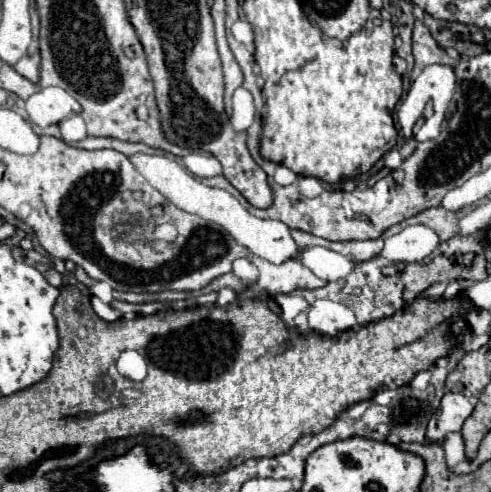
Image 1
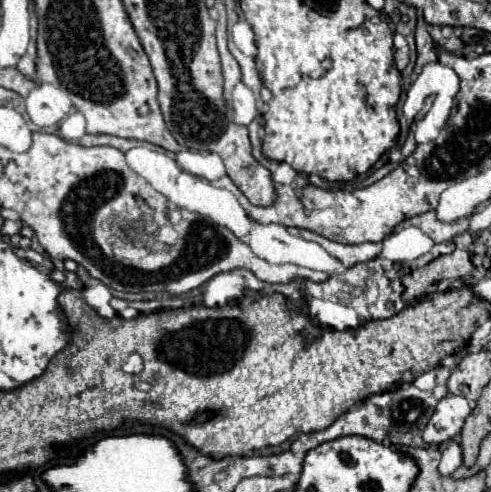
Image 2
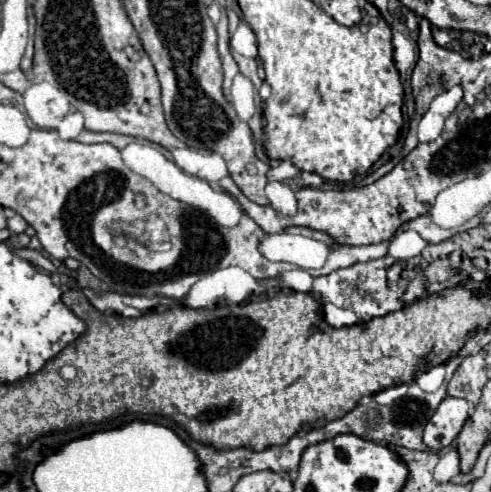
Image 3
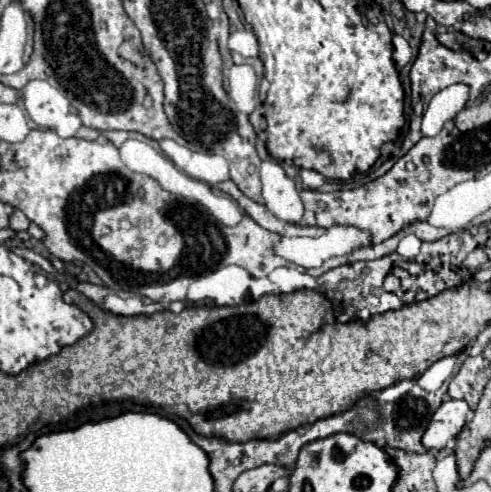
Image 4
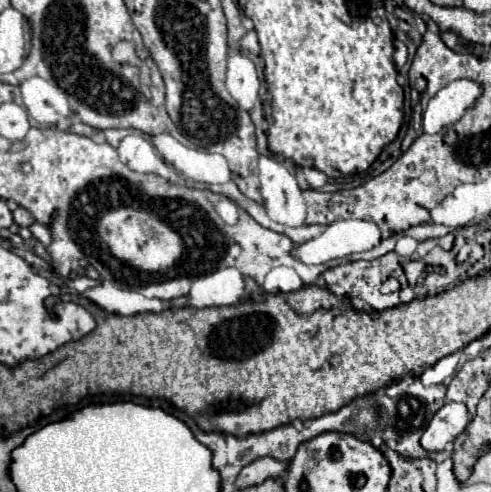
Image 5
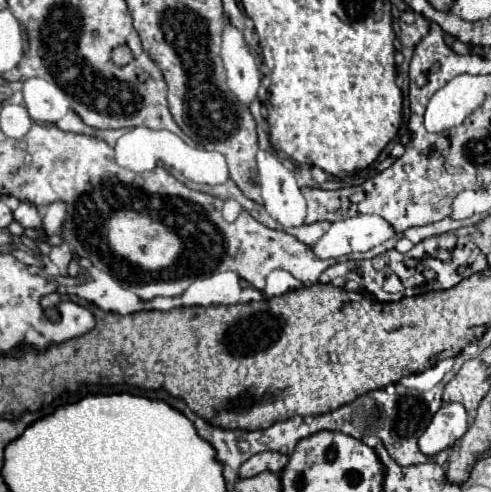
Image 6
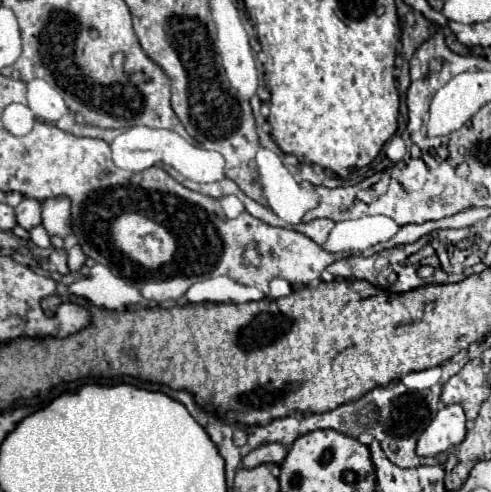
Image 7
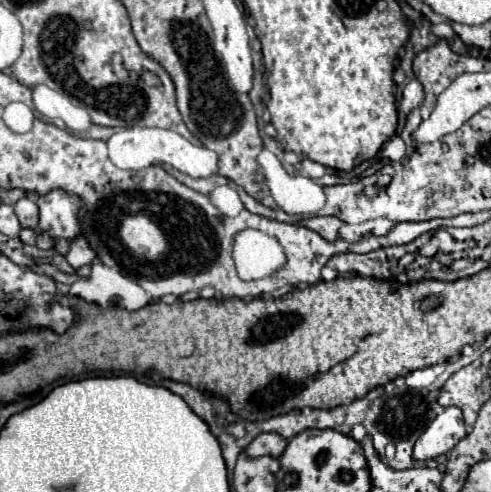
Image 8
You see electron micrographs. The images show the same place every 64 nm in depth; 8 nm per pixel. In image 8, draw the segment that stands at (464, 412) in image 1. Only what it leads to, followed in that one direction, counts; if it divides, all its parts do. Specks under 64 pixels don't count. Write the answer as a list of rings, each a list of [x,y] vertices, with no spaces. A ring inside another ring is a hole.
[[[444,408],[436,416],[436,420],[424,430],[424,434],[416,440],[412,458],[428,460],[448,454],[464,436],[466,436],[466,428],[460,408]]]

